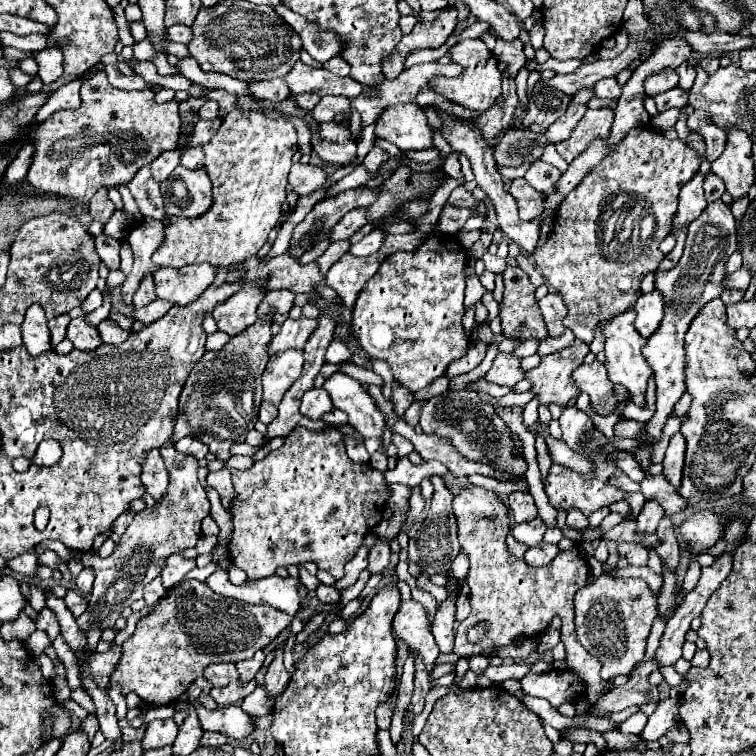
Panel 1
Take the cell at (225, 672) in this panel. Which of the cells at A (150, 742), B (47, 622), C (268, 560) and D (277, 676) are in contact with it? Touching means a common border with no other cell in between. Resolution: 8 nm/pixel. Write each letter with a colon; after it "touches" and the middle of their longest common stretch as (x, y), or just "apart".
A: apart
B: apart
C: apart
D: apart

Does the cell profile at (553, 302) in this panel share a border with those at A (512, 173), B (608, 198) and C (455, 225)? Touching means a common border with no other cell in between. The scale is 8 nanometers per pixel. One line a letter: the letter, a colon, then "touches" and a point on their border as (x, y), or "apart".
A: apart
B: touches (564, 305)
C: apart

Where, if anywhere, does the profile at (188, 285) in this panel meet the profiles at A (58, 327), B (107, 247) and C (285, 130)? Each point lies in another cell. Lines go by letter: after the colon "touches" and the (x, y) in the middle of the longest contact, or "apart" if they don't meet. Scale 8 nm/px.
A: apart
B: apart
C: touches (189, 264)

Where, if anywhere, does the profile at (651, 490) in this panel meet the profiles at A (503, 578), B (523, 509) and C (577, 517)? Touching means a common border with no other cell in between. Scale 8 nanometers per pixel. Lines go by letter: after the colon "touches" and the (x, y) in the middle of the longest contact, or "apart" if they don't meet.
A: apart
B: apart
C: apart

